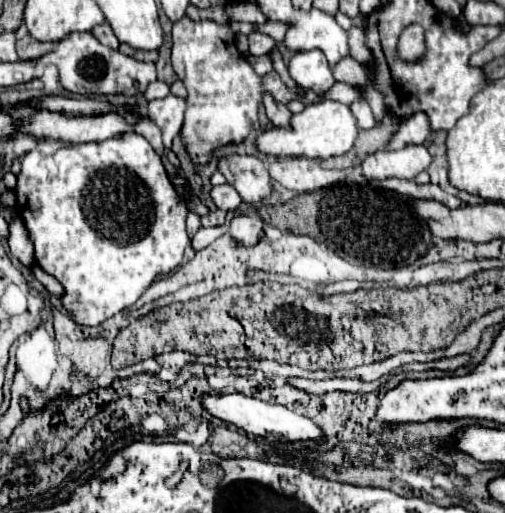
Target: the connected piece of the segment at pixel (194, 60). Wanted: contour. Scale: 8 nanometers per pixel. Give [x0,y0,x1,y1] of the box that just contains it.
[172,16,296,164]

